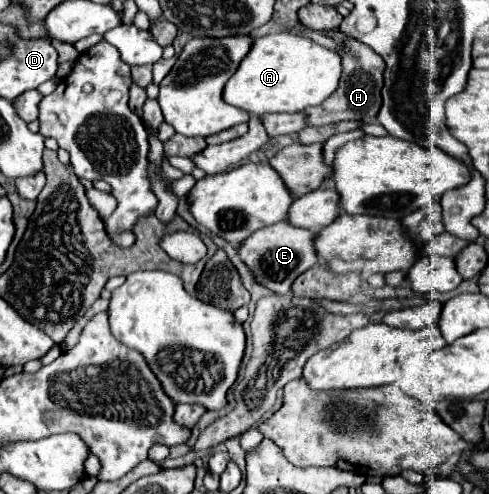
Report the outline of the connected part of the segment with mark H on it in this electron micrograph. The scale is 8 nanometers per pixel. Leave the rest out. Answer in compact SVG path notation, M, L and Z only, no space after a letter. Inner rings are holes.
M332 30L330 38L338 44L338 56L342 58L342 76L340 84L326 98L322 104L314 108L306 108L306 124L308 126L326 126L342 120L358 120L358 122L376 122L380 112L380 90L382 90L382 74L384 74L384 60L374 50L370 50L360 40L342 34L342 30Z

